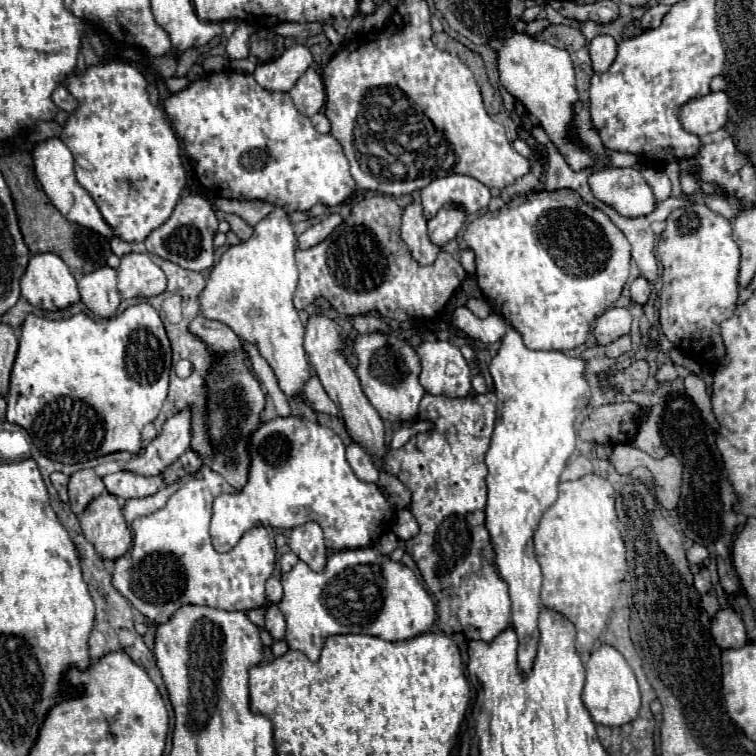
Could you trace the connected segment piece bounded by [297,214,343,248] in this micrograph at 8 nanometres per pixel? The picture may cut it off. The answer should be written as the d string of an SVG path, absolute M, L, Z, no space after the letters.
M331 214L331 216L323 218L321 222L313 224L307 232L303 232L303 234L297 238L299 248L311 248L311 246L319 244L319 242L325 240L341 222L343 222L343 218L341 218L339 214Z

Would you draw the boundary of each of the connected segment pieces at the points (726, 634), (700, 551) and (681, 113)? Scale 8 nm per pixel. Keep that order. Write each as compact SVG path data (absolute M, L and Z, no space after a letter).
M719 610L715 614L715 618L711 620L711 636L721 650L741 648L747 644L743 620L731 610Z
M693 544L689 550L687 550L687 560L689 564L701 564L705 558L707 558L707 548L701 546L701 544Z
M711 92L707 96L701 96L697 100L689 100L685 106L677 110L677 118L681 120L681 126L699 138L717 132L723 128L727 120L729 110L729 98L725 92Z

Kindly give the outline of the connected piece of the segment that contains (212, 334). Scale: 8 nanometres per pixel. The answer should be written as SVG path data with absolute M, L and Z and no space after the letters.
M197 316L191 322L189 328L195 336L199 336L205 344L209 344L209 348L213 352L223 352L229 356L223 356L221 362L213 364L213 370L209 374L209 436L217 448L211 468L217 470L223 478L227 478L227 482L233 488L243 488L247 482L247 472L249 472L249 454L247 454L247 442L251 438L251 432L261 424L261 410L265 406L265 392L261 388L261 384L253 378L253 374L249 372L249 366L243 360L243 348L239 342L239 336L227 328L221 322L215 320L207 320L205 316Z

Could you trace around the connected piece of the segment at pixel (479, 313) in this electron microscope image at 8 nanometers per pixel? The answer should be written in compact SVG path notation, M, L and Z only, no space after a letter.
M471 298L467 302L467 308L477 316L477 318L487 318L491 314L491 308L489 304L483 300L483 298Z

